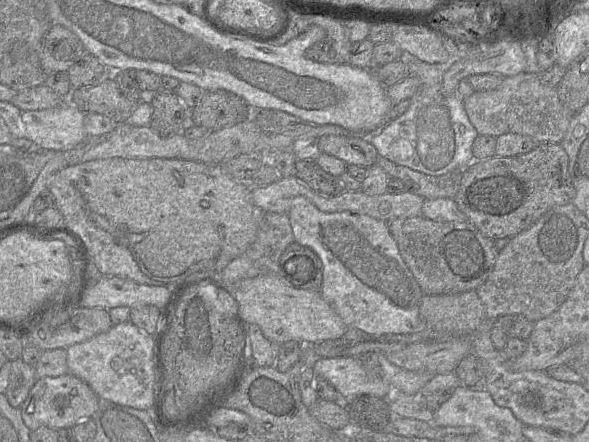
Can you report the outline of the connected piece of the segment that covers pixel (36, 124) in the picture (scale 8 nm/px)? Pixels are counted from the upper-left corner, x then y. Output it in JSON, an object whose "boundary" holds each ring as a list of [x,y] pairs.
{"boundary":[[[69,101],[54,108],[23,111],[24,136],[44,150],[69,151],[87,138],[84,116]]]}

